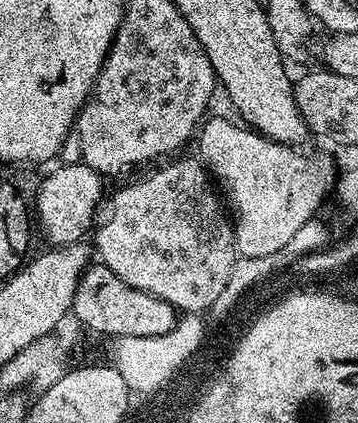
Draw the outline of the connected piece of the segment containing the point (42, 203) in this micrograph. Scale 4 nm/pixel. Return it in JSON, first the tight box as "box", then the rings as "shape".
{"box":[33,161,106,247],"shape":[[[84,161],[57,167],[39,185],[33,209],[39,225],[53,247],[66,247],[69,243],[80,243],[94,230],[97,208],[106,194],[106,180]]]}

